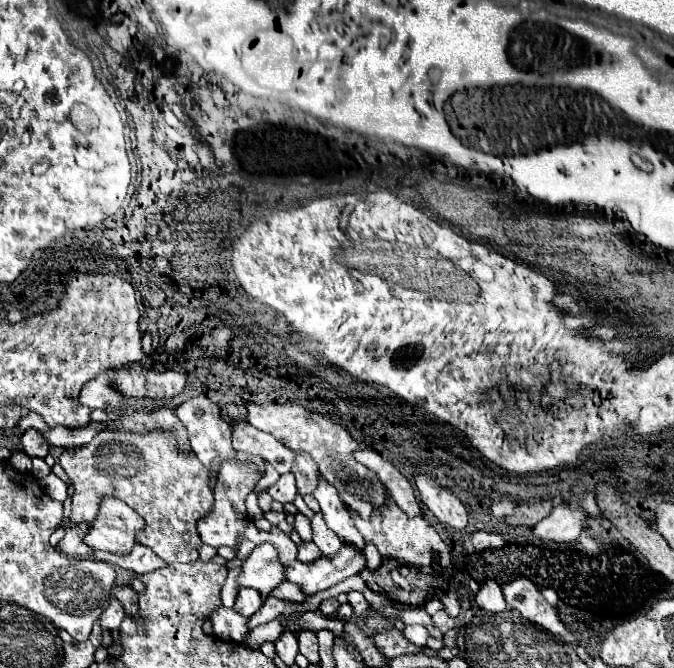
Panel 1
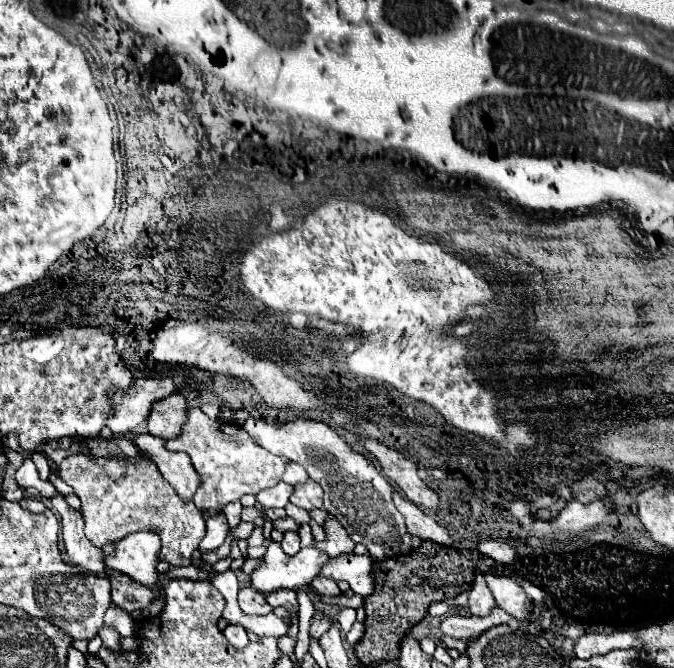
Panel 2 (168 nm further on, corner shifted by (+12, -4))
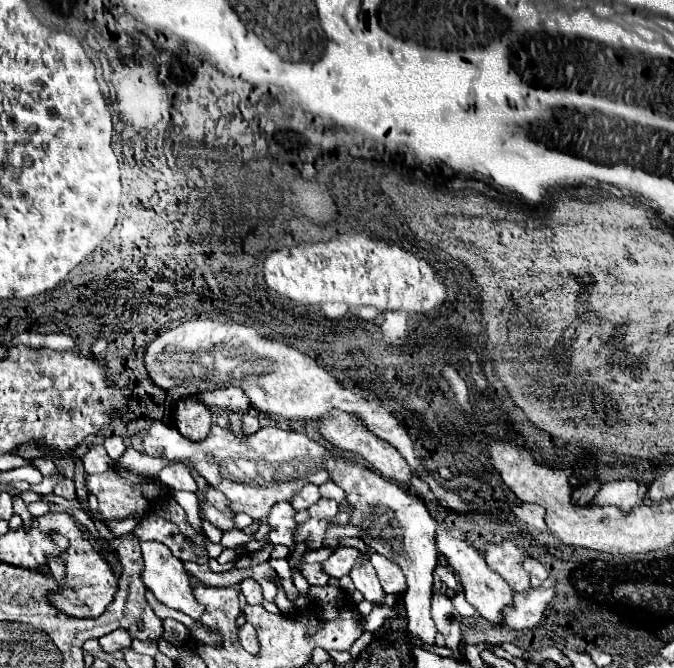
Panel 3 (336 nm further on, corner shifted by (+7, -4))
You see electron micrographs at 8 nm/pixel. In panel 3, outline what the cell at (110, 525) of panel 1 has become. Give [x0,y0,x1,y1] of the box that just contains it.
[140,542,205,620]

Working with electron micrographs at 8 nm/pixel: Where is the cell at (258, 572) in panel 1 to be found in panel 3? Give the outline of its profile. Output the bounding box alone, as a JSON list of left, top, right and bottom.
[323,548,367,578]

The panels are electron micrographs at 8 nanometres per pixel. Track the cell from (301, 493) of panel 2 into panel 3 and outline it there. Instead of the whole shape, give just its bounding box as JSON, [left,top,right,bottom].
[309,498,339,520]

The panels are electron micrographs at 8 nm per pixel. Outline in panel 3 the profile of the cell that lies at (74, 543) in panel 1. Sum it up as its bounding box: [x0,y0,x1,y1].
[53,478,75,498]

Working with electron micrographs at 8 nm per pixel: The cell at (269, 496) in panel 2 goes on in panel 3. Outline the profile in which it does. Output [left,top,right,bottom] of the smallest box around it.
[291,484,321,510]

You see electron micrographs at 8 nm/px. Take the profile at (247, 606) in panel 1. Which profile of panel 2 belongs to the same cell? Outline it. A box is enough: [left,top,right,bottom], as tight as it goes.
[238,588,272,616]

